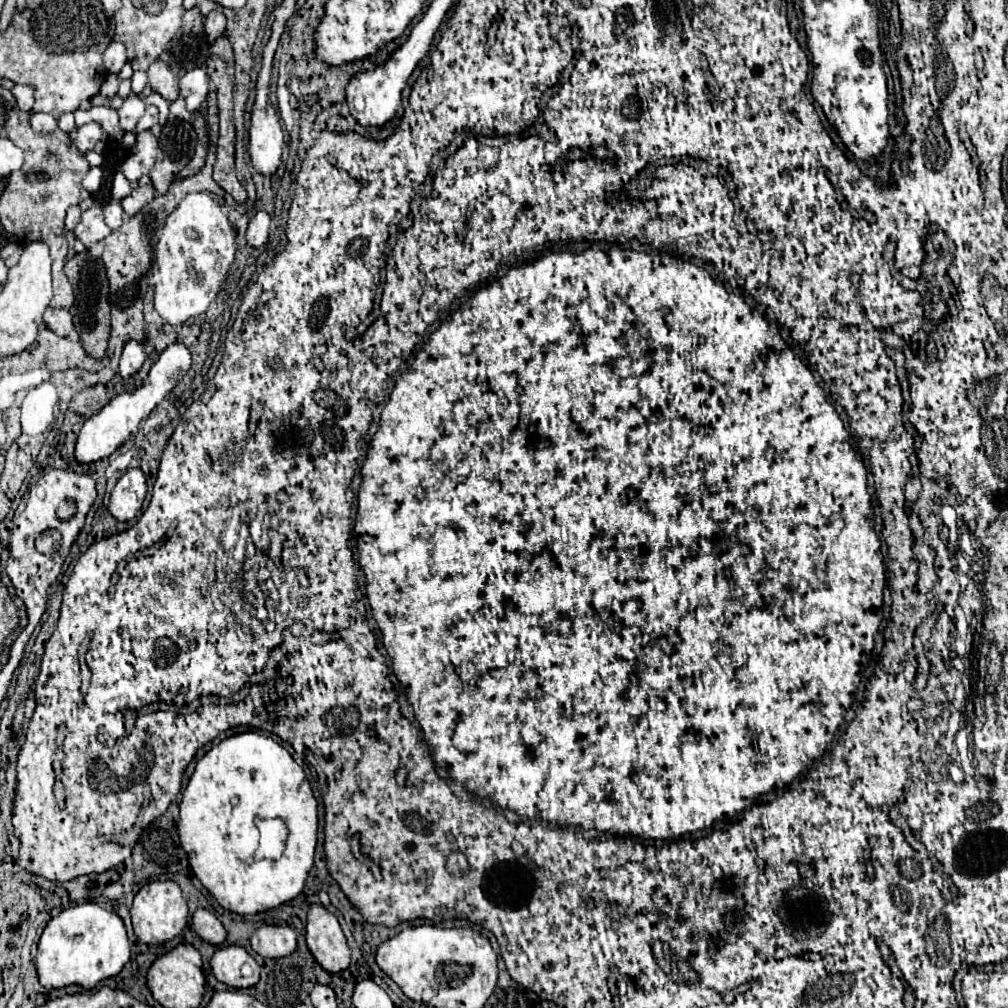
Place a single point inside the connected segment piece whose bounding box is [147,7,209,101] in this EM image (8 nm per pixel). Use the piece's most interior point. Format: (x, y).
(189, 48)

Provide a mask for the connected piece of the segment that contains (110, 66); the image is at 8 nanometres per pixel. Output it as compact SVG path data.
M111 41L109 47L103 53L103 65L109 73L119 73L121 67L127 63L127 49L123 47L123 43Z

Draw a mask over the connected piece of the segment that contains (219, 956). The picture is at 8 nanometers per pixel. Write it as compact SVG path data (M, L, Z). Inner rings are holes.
M227 945L227 947L217 949L215 955L211 957L211 969L219 981L223 981L225 985L229 985L233 989L245 989L245 987L255 985L259 981L259 973L261 973L259 963L239 945ZM243 963L249 963L253 967L255 975L243 977L239 971Z

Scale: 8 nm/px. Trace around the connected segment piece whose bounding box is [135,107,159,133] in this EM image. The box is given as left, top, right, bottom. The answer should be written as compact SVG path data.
M147 107L145 115L143 115L143 117L139 119L139 123L137 123L135 133L145 131L145 129L151 129L153 125L157 125L157 121L159 121L159 109L157 109L157 107Z

